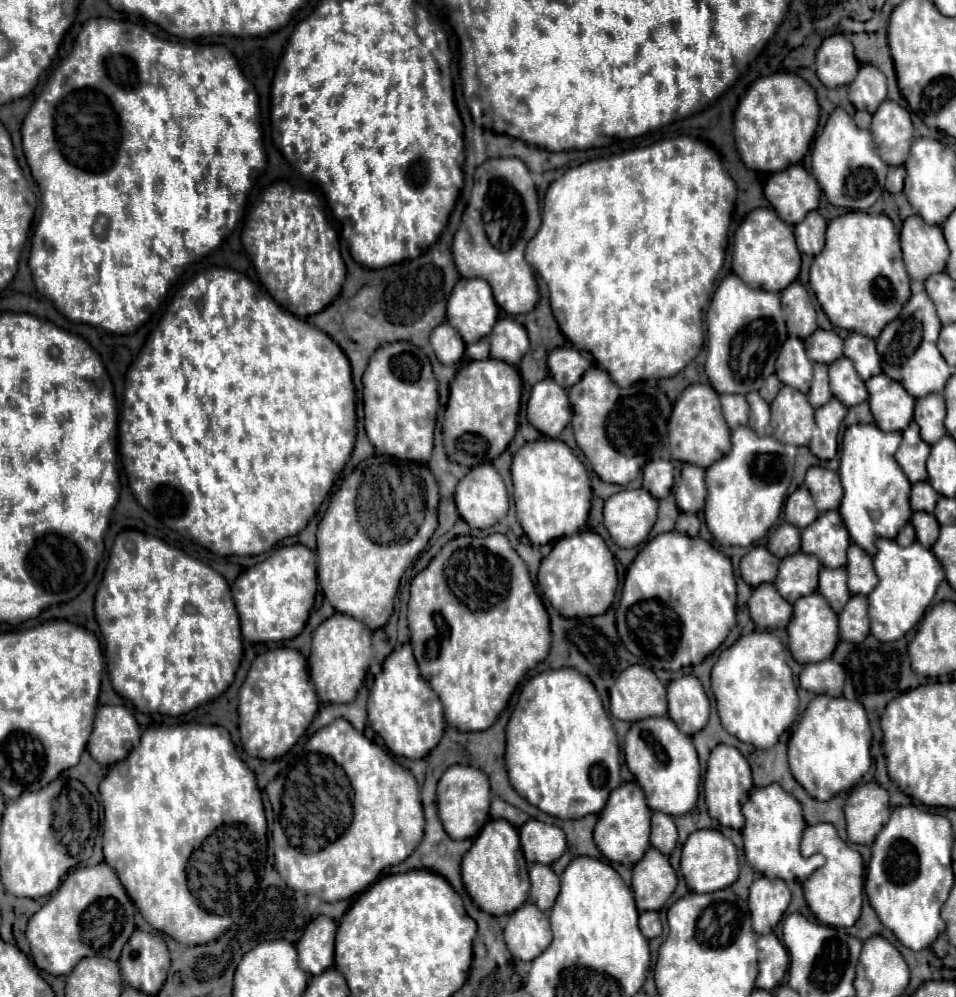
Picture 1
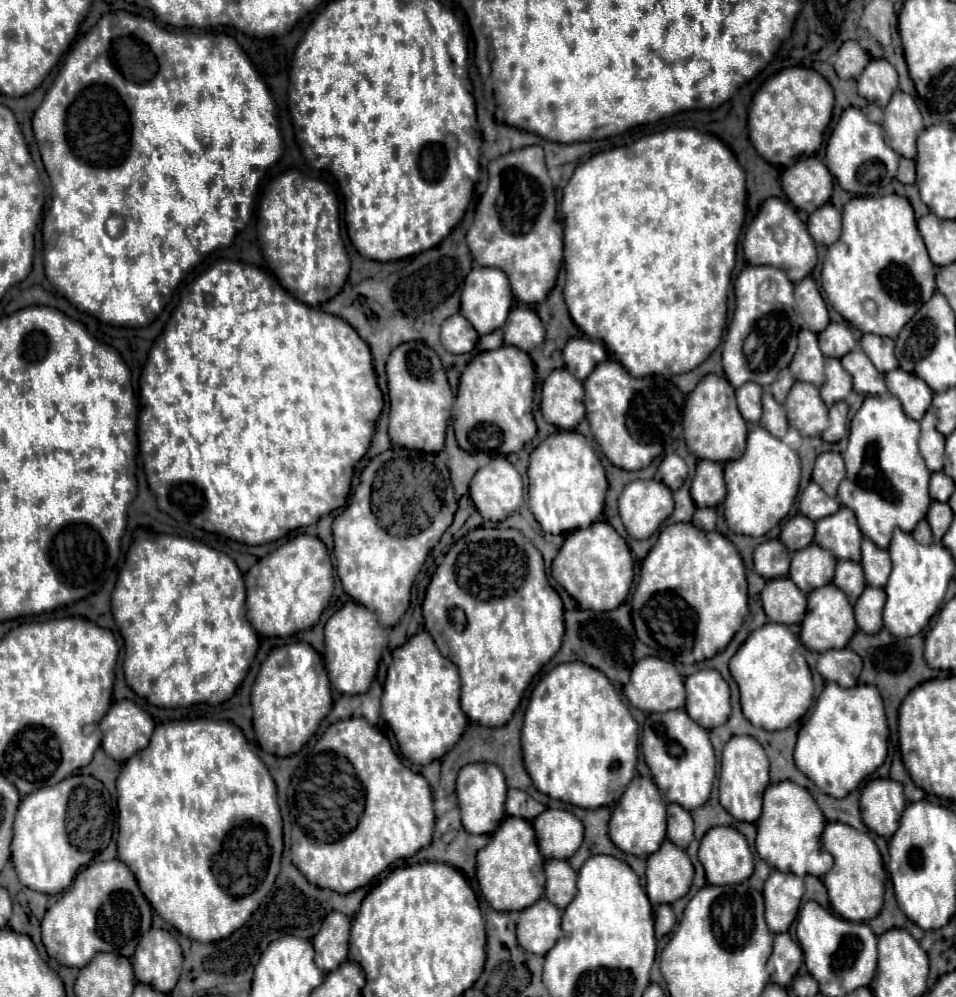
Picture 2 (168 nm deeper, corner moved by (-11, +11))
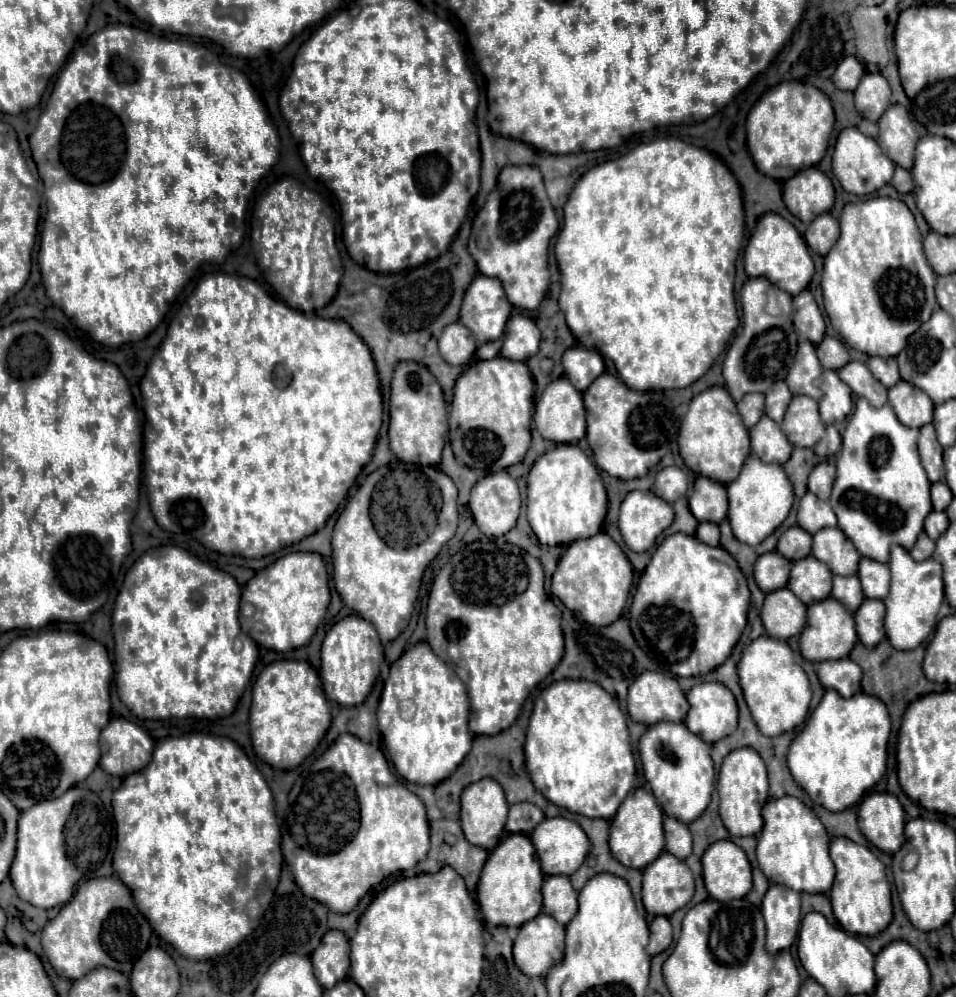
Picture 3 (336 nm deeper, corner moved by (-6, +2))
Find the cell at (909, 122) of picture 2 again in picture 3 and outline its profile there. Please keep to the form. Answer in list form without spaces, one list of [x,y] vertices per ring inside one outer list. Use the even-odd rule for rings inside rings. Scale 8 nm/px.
[[[892,105],[878,121],[878,127],[878,145],[884,149],[884,153],[888,153],[888,157],[892,157],[896,165],[910,171],[914,165],[914,147],[918,133],[910,123],[908,111],[902,105]]]

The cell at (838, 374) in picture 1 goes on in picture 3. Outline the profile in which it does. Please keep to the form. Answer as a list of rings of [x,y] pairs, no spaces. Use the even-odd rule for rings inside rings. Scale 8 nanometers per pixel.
[[[850,361],[838,371],[838,375],[858,397],[868,399],[874,407],[882,407],[888,403],[888,389],[872,377],[872,371],[866,363]]]

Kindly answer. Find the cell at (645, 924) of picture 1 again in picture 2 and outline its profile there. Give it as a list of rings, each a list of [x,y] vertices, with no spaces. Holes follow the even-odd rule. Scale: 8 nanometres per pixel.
[[[659,904],[655,906],[655,936],[661,938],[669,934],[675,926],[675,914],[669,904]]]

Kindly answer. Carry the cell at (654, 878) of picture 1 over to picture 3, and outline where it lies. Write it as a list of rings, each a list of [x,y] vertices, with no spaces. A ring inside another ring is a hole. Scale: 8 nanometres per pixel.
[[[664,851],[644,869],[642,901],[650,915],[672,915],[694,895],[694,875],[688,865]]]

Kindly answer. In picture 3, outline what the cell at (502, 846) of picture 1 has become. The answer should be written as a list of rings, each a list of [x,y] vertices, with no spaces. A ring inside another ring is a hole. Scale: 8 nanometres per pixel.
[[[506,835],[490,853],[478,883],[478,903],[488,925],[520,927],[532,921],[542,911],[544,873],[536,857],[536,849],[526,835]]]

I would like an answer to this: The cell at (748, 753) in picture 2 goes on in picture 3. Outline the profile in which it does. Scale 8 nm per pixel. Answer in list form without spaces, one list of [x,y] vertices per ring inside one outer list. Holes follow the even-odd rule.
[[[742,747],[726,755],[718,775],[718,797],[720,797],[720,817],[730,835],[746,837],[760,833],[764,825],[760,813],[768,801],[768,775],[762,757],[754,749]]]

